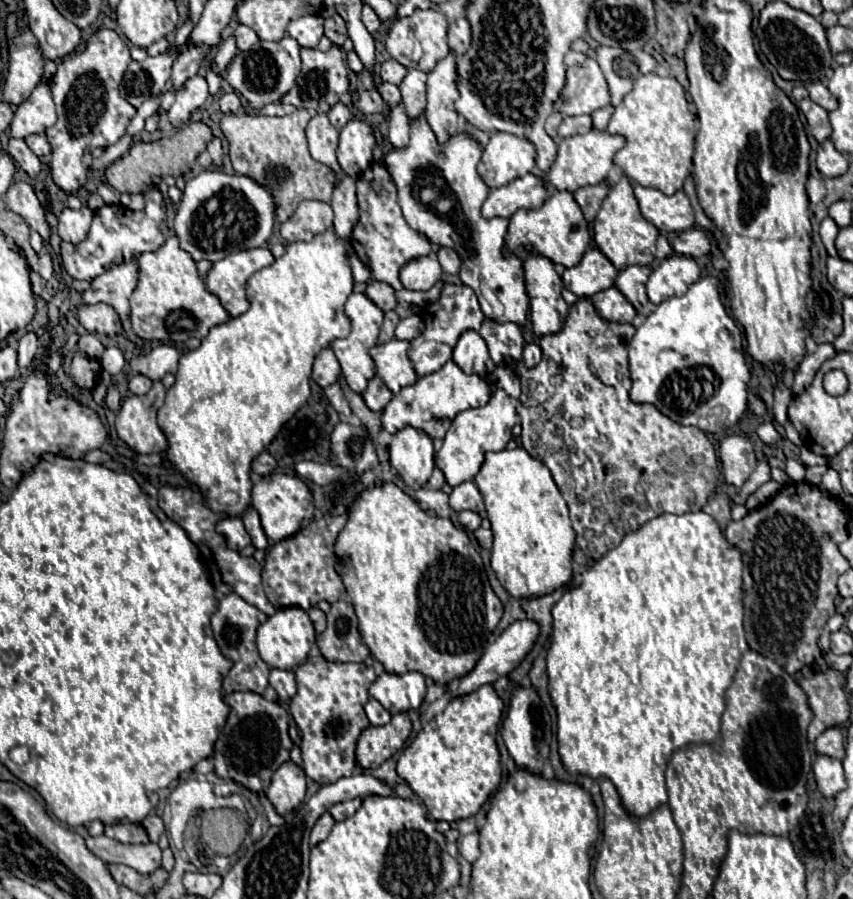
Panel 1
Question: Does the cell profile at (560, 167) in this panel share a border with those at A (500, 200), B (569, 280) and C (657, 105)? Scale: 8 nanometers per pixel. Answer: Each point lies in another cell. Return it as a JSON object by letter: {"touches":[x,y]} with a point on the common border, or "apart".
{"A":{"touches":[543,181]},"B":"apart","C":{"touches":[620,148]}}

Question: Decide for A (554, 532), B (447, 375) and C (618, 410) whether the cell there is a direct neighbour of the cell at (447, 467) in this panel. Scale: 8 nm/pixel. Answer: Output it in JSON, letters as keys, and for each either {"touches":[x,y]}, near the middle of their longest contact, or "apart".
{"A":{"touches":[484,458]},"B":{"touches":[473,407]},"C":{"touches":[519,397]}}

